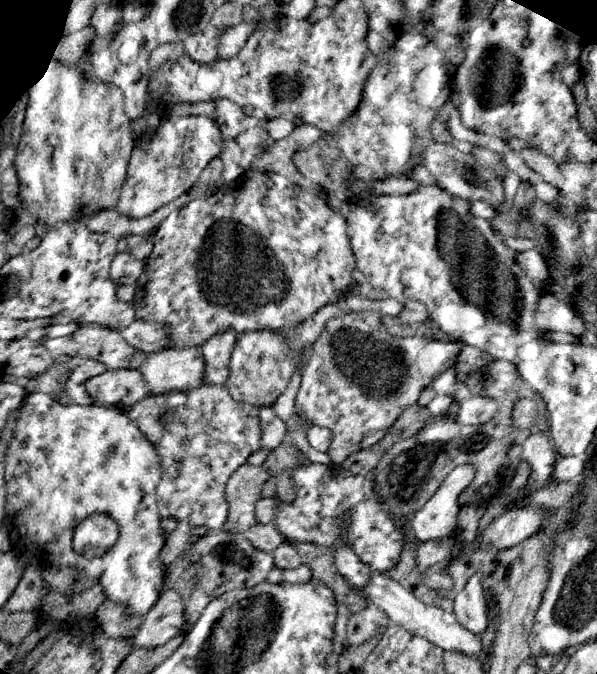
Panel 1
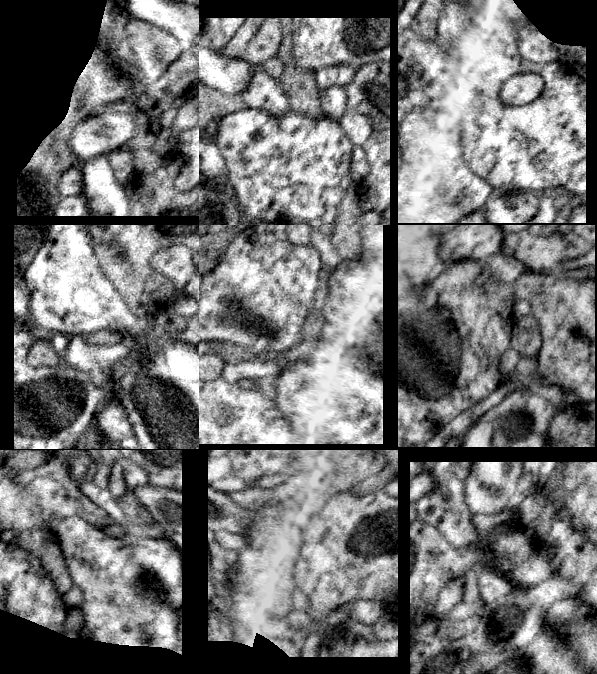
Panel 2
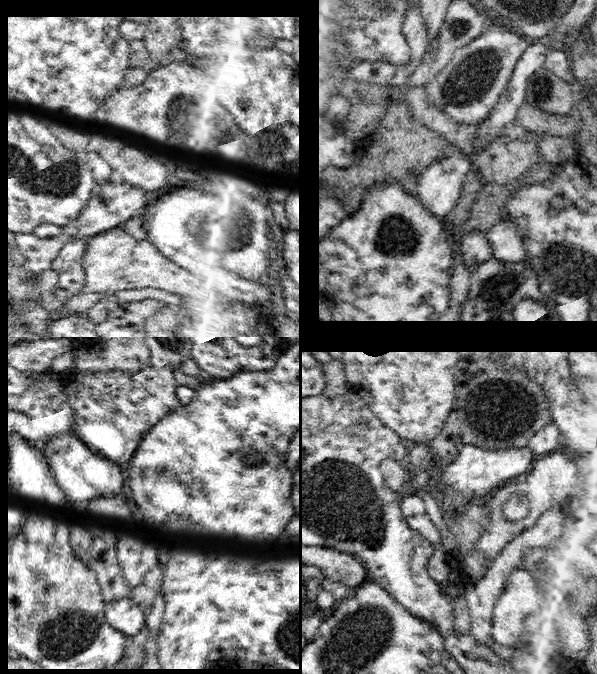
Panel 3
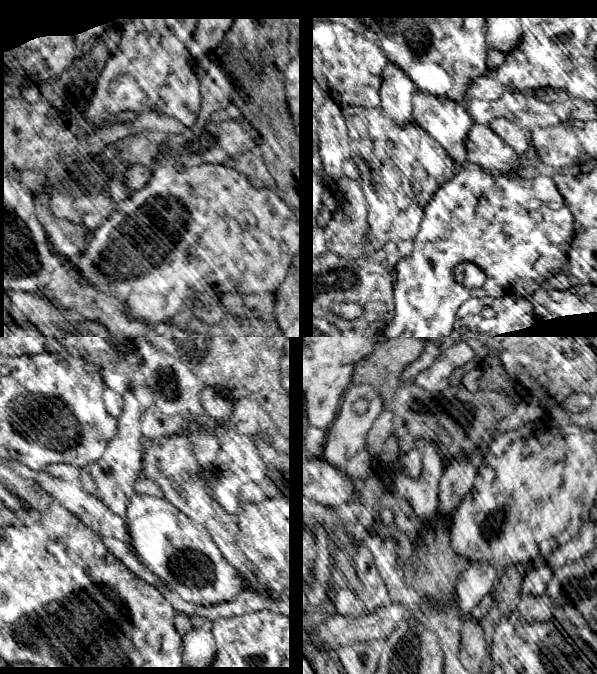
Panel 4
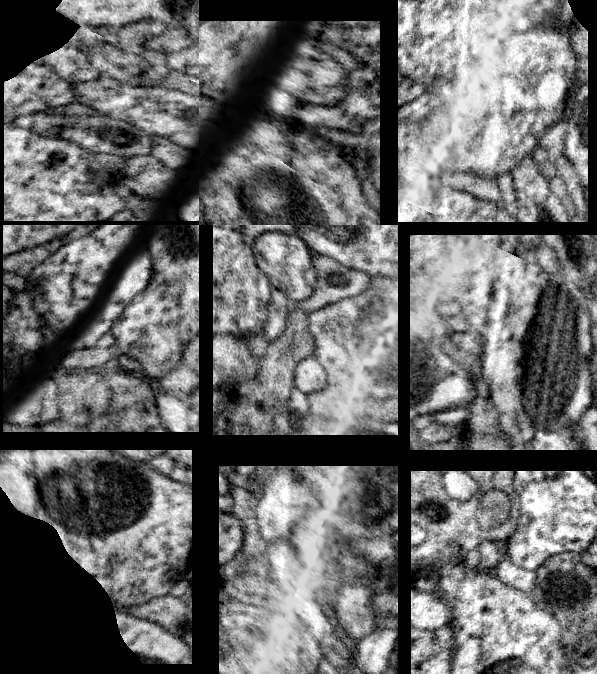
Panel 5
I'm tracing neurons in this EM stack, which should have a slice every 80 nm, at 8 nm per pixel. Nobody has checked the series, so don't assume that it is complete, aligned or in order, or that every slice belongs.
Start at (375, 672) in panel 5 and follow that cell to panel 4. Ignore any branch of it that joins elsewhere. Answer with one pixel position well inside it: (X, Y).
(373, 594)

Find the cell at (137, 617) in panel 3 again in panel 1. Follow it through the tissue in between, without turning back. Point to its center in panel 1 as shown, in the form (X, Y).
(5, 329)

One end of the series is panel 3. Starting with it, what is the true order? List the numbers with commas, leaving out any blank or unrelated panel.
3, 4, 2, 1, 5

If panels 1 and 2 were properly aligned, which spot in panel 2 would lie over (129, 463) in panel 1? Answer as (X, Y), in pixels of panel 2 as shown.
(489, 150)

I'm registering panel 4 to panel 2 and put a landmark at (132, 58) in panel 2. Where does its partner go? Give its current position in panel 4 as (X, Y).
(347, 567)

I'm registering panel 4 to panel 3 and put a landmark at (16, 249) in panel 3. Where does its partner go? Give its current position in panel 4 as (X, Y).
(125, 374)

